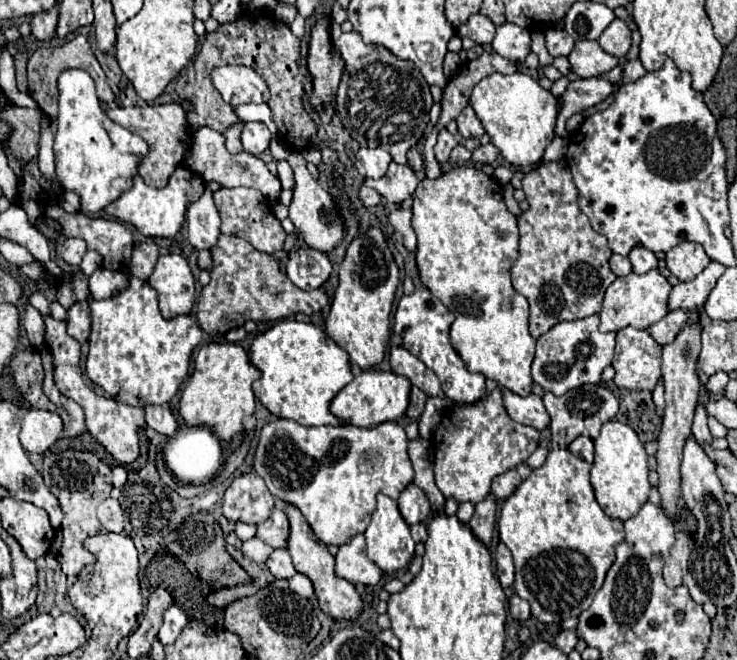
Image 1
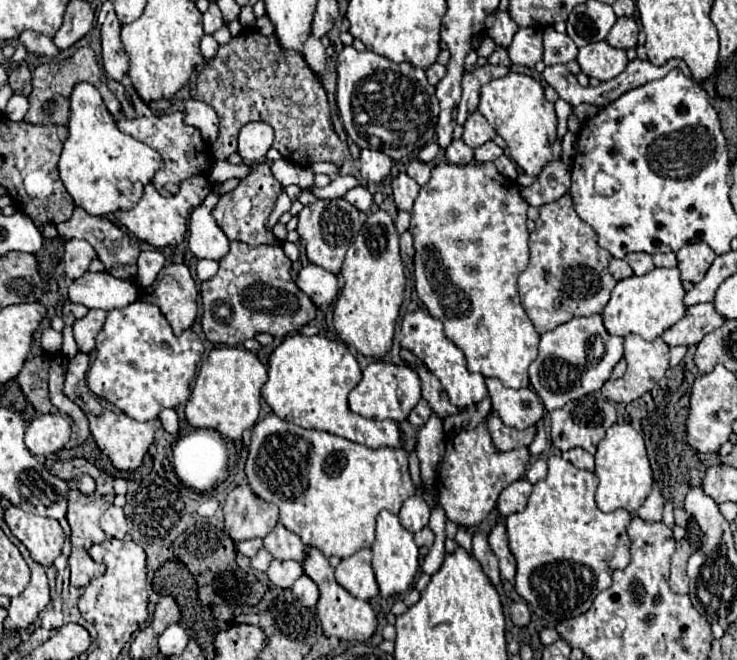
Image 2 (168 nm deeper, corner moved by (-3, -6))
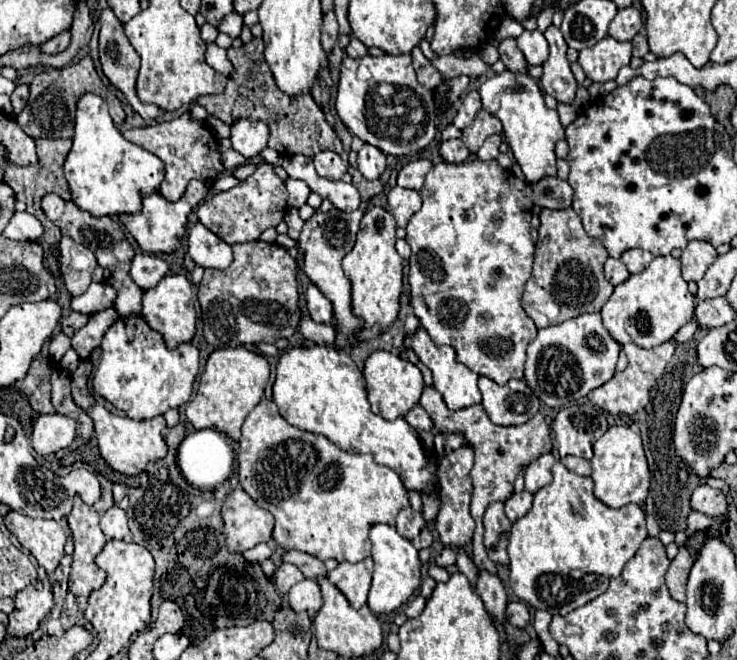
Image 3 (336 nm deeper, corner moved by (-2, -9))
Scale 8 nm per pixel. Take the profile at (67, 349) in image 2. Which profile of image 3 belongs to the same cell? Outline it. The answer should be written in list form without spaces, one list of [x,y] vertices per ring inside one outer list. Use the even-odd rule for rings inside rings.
[[[73,348],[65,352],[65,356],[61,358],[61,366],[63,366],[63,370],[67,370],[67,372],[77,370],[77,366],[79,366],[79,356],[77,356],[77,352],[75,352]]]

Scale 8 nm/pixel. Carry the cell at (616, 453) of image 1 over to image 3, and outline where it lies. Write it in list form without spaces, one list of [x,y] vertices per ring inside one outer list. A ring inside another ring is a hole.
[[[611,426],[595,444],[593,444],[593,458],[591,458],[591,478],[595,482],[595,496],[611,508],[621,508],[625,504],[639,504],[643,506],[651,474],[647,466],[647,458],[643,452],[641,436],[635,434],[629,426]]]

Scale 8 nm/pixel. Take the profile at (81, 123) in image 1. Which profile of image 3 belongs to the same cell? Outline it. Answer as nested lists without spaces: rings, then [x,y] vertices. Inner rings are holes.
[[[83,94],[77,104],[77,116],[75,116],[75,136],[73,136],[73,148],[65,160],[65,178],[73,192],[73,202],[87,210],[93,216],[113,216],[113,214],[139,214],[141,212],[141,200],[153,192],[159,190],[165,176],[163,162],[153,156],[151,152],[143,150],[137,144],[131,144],[123,138],[123,134],[115,128],[115,122],[109,116],[107,102],[97,94]]]

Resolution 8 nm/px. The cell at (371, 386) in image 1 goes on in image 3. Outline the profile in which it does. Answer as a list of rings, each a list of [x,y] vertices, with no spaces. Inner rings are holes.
[[[383,350],[373,352],[365,360],[363,376],[367,380],[367,394],[369,394],[371,408],[375,414],[383,416],[385,420],[395,420],[399,416],[405,416],[419,402],[419,396],[425,388],[423,374],[415,364],[411,364],[409,360],[403,360],[401,356],[395,356],[391,352],[383,352]]]

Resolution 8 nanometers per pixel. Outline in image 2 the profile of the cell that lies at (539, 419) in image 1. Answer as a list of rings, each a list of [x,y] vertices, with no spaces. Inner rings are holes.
[[[486,379],[492,409],[504,425],[514,429],[534,427],[544,413],[542,401],[532,389],[508,389],[498,379]]]

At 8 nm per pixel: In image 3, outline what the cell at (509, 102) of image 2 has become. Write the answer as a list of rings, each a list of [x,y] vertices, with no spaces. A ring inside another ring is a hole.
[[[505,70],[501,74],[487,78],[481,84],[479,92],[483,108],[503,122],[505,140],[513,150],[513,156],[521,166],[525,180],[529,184],[535,184],[545,176],[557,176],[555,144],[563,140],[565,128],[559,122],[559,114],[545,106],[539,84],[529,74],[515,74]]]

